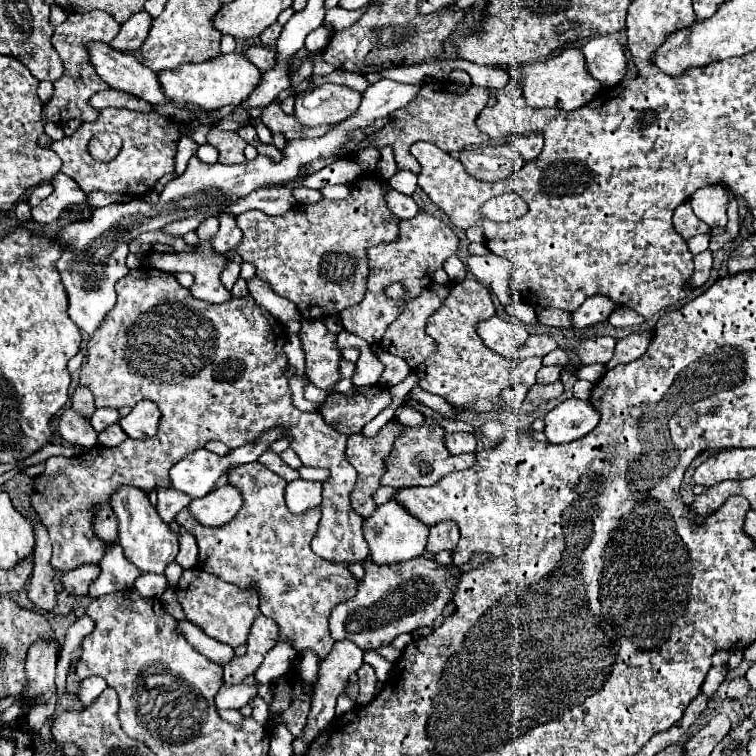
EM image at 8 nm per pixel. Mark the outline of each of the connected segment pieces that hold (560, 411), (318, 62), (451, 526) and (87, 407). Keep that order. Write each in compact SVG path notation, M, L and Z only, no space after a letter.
M568 398L556 408L552 408L544 416L544 420L546 420L544 434L548 436L548 442L566 444L592 432L600 422L600 414L588 400Z
M313 55L313 74L325 76L333 71L335 71L334 66L324 62L322 55Z
M440 522L430 528L430 538L426 550L432 554L438 554L442 550L454 550L458 544L458 526L456 522Z
M78 386L74 396L72 396L72 408L82 412L84 416L90 416L96 408L94 408L94 400L92 400L92 394L86 386Z

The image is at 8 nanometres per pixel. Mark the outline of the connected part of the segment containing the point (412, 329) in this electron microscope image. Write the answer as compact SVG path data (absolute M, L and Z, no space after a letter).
M430 284L422 290L422 294L414 300L410 300L404 308L404 312L396 318L394 324L388 326L388 330L384 332L382 336L382 342L380 342L380 348L394 354L394 356L400 356L408 362L410 368L416 368L418 364L422 364L432 352L434 352L434 340L424 332L424 326L426 326L426 318L438 310L438 306L442 306L442 300L446 298L448 294L448 286L438 286L438 284Z

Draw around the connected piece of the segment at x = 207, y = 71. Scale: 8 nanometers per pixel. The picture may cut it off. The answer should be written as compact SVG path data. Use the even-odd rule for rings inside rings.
M232 52L232 54L220 54L208 62L200 62L200 64L182 64L174 70L164 70L158 74L158 80L162 84L164 94L174 102L174 104L166 104L166 106L158 106L156 112L180 122L180 120L194 120L186 110L182 110L184 104L194 104L194 106L202 106L204 110L218 110L222 106L234 104L240 106L244 100L248 100L248 96L252 94L252 90L258 86L258 82L262 80L262 72L242 54Z

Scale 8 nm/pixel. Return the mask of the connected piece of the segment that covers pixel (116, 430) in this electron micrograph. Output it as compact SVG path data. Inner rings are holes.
M112 424L110 428L106 428L100 436L98 436L98 444L102 446L118 446L120 442L124 442L128 436L124 434L124 430L118 424Z

